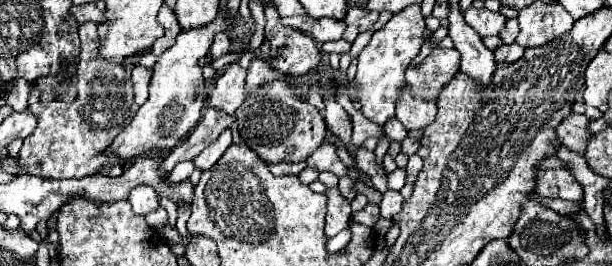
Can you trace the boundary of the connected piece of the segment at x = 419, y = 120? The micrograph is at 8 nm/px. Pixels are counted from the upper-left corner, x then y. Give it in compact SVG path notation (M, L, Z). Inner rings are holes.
M403 89L401 99L397 101L395 117L405 125L407 131L411 129L425 129L429 123L433 123L437 113L437 105L433 101L423 101L421 97L413 97Z

